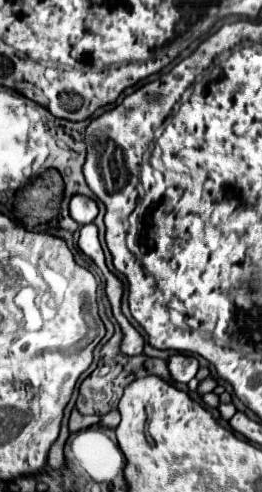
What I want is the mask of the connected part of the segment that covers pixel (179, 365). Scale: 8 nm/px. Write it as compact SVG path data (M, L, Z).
M174 353L168 359L168 369L174 381L182 383L182 379L190 379L190 371L198 371L198 359L192 355L182 355L182 353Z

